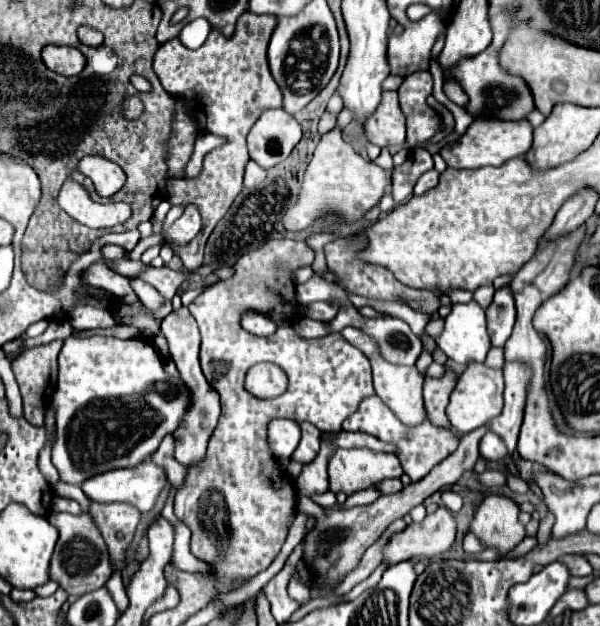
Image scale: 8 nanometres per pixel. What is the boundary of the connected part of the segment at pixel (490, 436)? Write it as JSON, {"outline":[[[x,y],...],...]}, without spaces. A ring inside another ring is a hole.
{"outline":[[[489,431],[483,439],[481,439],[481,445],[479,445],[479,451],[485,459],[489,461],[501,461],[505,455],[507,455],[507,447],[503,443],[503,439],[499,435],[495,435],[493,431]]]}

